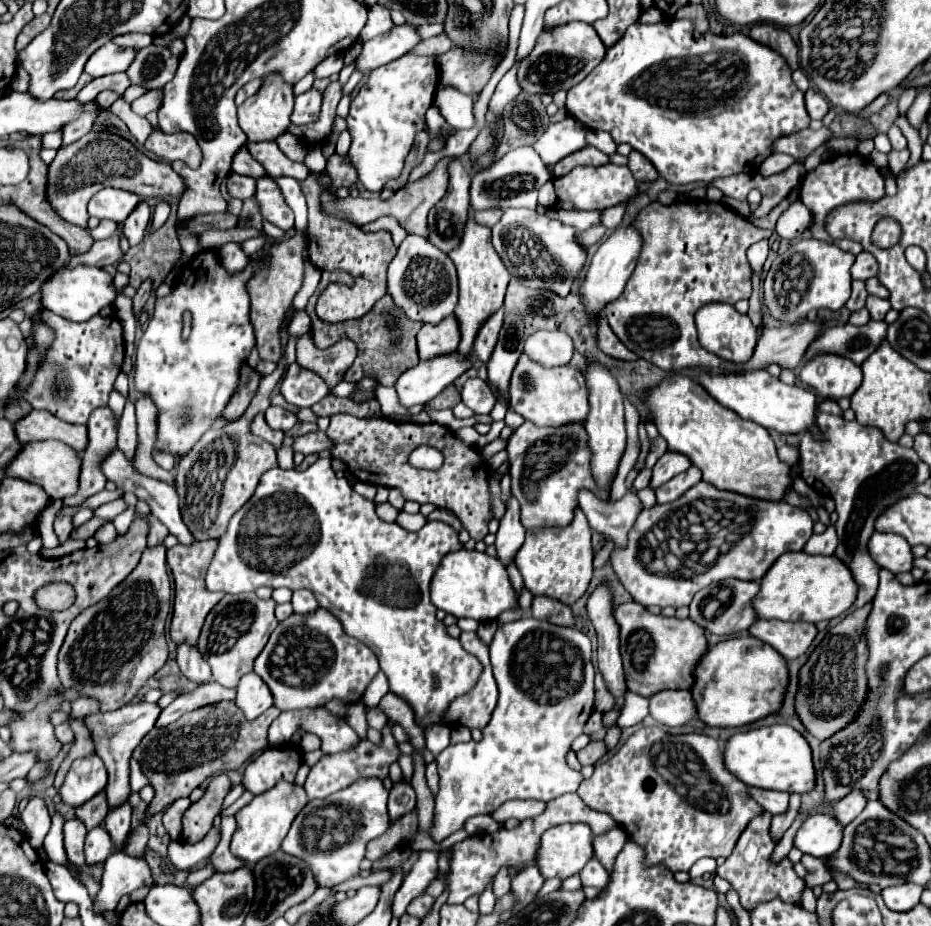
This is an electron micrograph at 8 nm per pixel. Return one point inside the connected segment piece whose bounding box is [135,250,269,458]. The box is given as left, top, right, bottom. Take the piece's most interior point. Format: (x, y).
(190, 381)

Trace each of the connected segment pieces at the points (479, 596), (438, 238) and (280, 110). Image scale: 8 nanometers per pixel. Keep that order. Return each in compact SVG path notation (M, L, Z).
M465 548L459 552L451 552L441 560L441 566L431 582L431 600L437 608L453 614L455 618L473 618L477 622L497 620L499 614L519 606L515 588L501 560L485 552L469 552Z
M459 158L449 164L451 182L447 194L429 210L429 240L445 254L459 248L469 218L469 182Z
M271 74L267 78L263 78L263 86L261 90L251 96L249 100L245 100L239 110L239 126L241 130L247 134L249 142L265 142L265 140L277 140L277 136L281 136L283 132L287 132L289 128L289 116L293 110L293 86L287 84L279 74Z

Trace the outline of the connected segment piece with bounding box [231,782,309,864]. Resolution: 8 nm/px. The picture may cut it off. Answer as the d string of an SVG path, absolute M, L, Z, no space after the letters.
M277 782L271 790L265 794L255 796L247 806L243 806L235 818L237 818L237 830L231 838L231 852L239 860L257 864L257 860L263 860L265 856L271 856L279 850L293 818L301 812L301 808L309 802L303 786L295 786L289 782Z

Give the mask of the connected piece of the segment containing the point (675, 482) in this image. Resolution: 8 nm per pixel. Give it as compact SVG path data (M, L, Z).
M691 466L689 470L681 472L679 476L671 478L667 484L657 488L657 492L655 492L657 494L657 504L667 504L667 502L673 502L673 500L681 498L697 482L701 482L701 472L695 466Z

